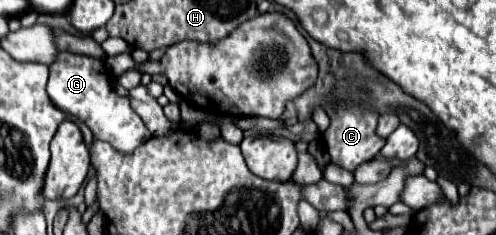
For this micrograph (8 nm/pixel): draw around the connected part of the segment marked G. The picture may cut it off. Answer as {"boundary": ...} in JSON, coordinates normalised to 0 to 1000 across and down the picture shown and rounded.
{"boundary":[[[127,217],[123,234],[115,234],[111,268],[99,277],[95,396],[119,464],[171,515],[179,532],[179,549],[188,557],[192,591],[224,609],[236,643],[264,651],[272,626],[280,626],[284,609],[292,609],[304,583],[304,566],[292,540],[292,523],[284,515],[284,498],[260,455],[260,421],[240,413],[224,379],[220,311],[216,311],[216,285],[208,260]]]}

